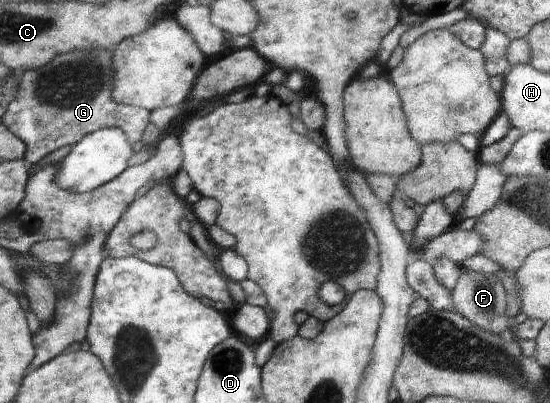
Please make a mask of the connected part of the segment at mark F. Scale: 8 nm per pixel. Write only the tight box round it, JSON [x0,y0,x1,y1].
[451,268,512,334]

